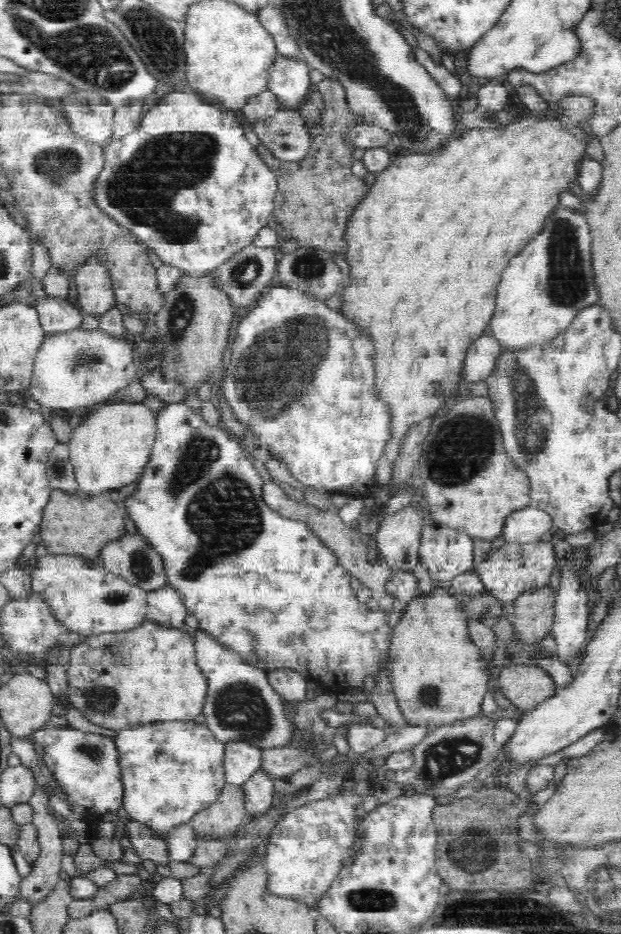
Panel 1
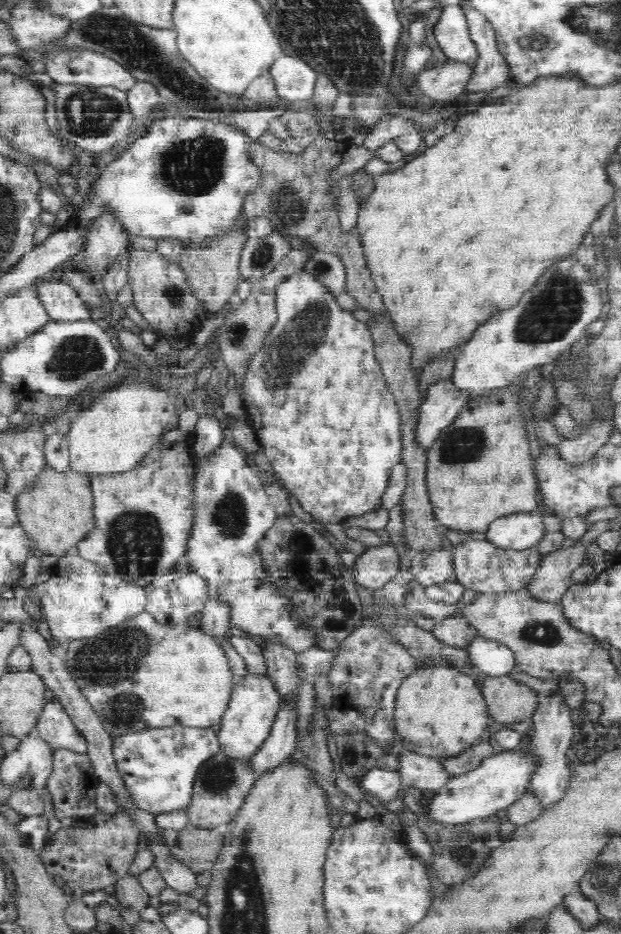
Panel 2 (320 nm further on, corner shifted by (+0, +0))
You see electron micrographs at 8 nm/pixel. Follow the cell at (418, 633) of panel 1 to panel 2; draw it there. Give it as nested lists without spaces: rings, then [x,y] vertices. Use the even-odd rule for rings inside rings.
[[[426,656],[402,678],[394,700],[394,732],[399,744],[426,756],[454,756],[487,734],[489,710],[476,679],[458,669],[447,656]]]

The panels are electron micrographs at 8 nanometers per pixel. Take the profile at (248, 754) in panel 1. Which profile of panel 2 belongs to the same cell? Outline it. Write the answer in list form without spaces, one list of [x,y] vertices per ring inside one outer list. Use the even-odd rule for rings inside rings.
[[[248,674],[241,677],[232,693],[228,708],[219,721],[217,737],[221,753],[234,761],[249,762],[270,736],[278,712],[278,695],[267,674]]]

